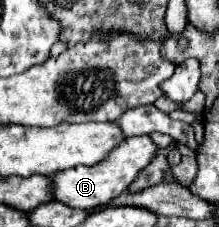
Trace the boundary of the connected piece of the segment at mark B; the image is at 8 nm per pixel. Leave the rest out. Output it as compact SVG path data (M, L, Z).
M133 136L133 138L127 138L123 144L119 144L119 148L115 148L115 152L111 152L107 160L95 166L75 166L75 168L69 168L67 172L57 172L53 176L55 200L83 210L105 208L129 188L129 184L137 178L137 174L155 158L157 150L159 148L149 136Z

